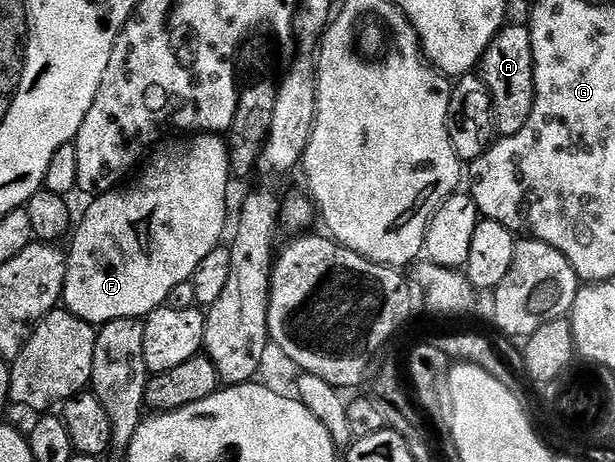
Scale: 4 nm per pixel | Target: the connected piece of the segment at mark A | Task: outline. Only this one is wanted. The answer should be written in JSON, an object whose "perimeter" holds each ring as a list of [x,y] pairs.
{"perimeter":[[[506,24],[499,27],[498,31],[489,37],[485,45],[480,61],[480,73],[482,80],[486,83],[485,91],[491,98],[493,104],[492,124],[499,137],[511,136],[526,125],[530,111],[534,109],[534,80],[533,80],[533,58],[532,44],[530,42],[530,30],[525,24]]]}

